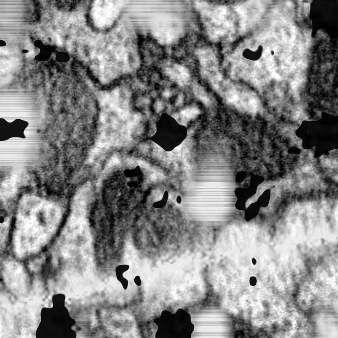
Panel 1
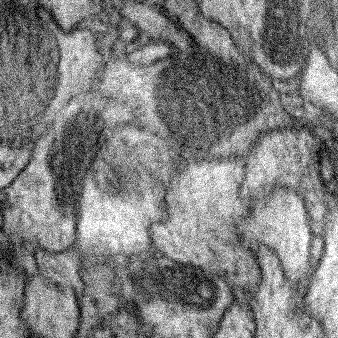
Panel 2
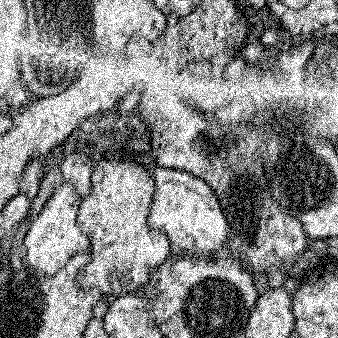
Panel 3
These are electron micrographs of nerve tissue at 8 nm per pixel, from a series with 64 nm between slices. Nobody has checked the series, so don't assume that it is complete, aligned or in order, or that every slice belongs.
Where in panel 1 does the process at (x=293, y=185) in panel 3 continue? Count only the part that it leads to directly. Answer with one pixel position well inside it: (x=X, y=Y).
(x=37, y=221)

